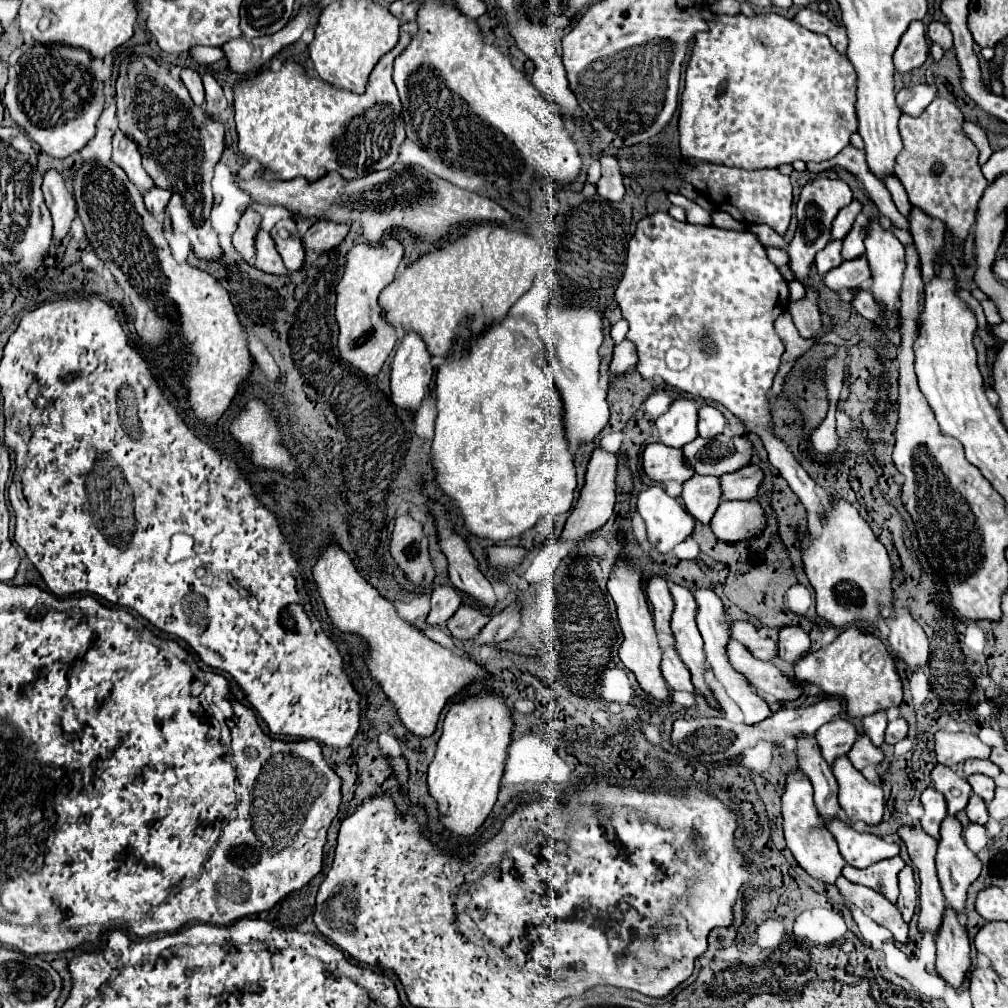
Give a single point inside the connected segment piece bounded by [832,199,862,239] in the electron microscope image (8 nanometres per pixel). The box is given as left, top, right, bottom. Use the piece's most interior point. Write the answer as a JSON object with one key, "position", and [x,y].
{"position":[844,220]}

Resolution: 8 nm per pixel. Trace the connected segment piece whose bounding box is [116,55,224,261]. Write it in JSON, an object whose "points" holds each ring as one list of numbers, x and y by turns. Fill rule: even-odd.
{"points":[[146,55,122,61,116,81,116,105,120,131,138,145,146,173,154,179,156,187,172,193,168,203,172,229,190,239,198,259,220,261,224,253,218,243,218,233,210,225,210,181,214,165,224,151,224,125,204,115,204,111,192,103,184,83]]}

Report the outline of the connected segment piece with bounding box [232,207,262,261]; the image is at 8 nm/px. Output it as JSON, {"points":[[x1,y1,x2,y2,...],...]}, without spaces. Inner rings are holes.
{"points":[[248,207,248,209,242,213,242,217,240,217,240,221,238,221,238,227,236,227,234,235,232,235,232,247,234,247,238,253,242,253,242,257,244,257,246,261,252,261,252,255,254,255,252,239,254,239,254,235,256,235,258,227,260,227,260,221,262,221,262,217,260,217,256,211,252,211,252,207]]}

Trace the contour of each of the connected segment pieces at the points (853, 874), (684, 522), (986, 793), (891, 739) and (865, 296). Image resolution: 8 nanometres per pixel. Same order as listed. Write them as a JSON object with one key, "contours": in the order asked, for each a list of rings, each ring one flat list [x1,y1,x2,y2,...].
{"contours":[[[900,855,884,859,880,863,874,863,868,869,856,869,852,865,846,865,842,875,852,881,852,883,860,883,866,887,872,887,874,891,884,893,892,903,896,903,898,897,898,879,896,875,900,873,900,869,904,867,904,859]],[[658,485,638,493,636,509,646,523,650,547,660,553,668,553,694,529,692,515,688,515,688,511]],[[970,775,968,783,970,783,972,791,978,797,982,797,986,803,992,801,992,797,994,797,994,781,990,777,986,777,986,775]],[[904,719,888,721,888,727,886,727,886,743,894,745,894,743,902,741,906,735,908,735,908,723]],[[854,289,854,299,852,299,852,307,866,319,876,319,876,301,872,299,872,295,864,289]]]}

